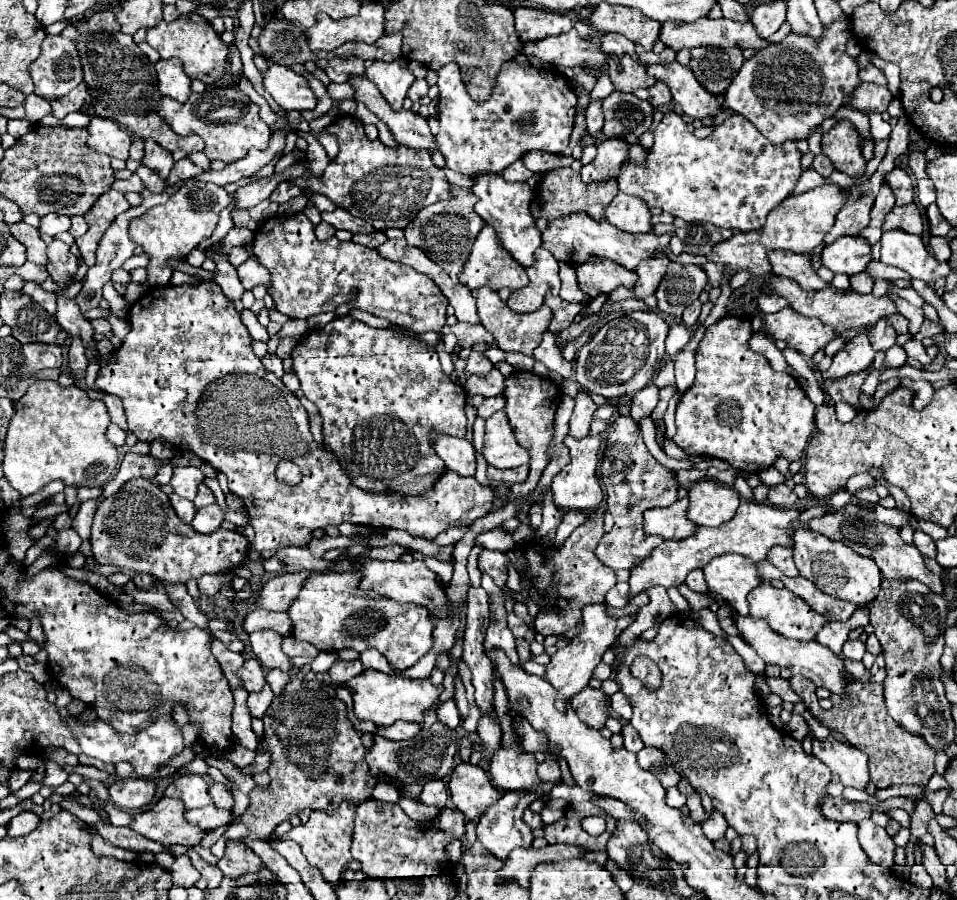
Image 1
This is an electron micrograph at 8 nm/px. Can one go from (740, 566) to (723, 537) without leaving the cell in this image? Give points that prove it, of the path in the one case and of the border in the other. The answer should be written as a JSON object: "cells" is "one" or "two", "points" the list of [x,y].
{"cells":"two","points":[[703,569],[714,557],[725,555],[726,553],[739,553],[744,557],[749,557],[756,564]]}

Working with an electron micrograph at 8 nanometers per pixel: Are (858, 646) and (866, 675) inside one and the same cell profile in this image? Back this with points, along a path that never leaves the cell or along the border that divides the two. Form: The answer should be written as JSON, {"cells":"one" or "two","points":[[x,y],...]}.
{"cells":"two","points":[[840,651],[844,654],[844,657],[847,657],[852,661],[862,662]]}

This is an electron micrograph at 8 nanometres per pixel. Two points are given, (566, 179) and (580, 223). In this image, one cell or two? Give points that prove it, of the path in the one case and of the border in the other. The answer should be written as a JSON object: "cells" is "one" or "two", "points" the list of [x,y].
{"cells":"two","points":[[549,222],[577,212],[587,213],[597,222],[607,221]]}

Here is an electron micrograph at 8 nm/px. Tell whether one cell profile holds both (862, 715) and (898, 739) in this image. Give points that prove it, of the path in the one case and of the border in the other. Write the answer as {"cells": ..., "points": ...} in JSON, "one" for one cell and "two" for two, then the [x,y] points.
{"cells":"one","points":[[860,712],[866,708],[870,719]]}

